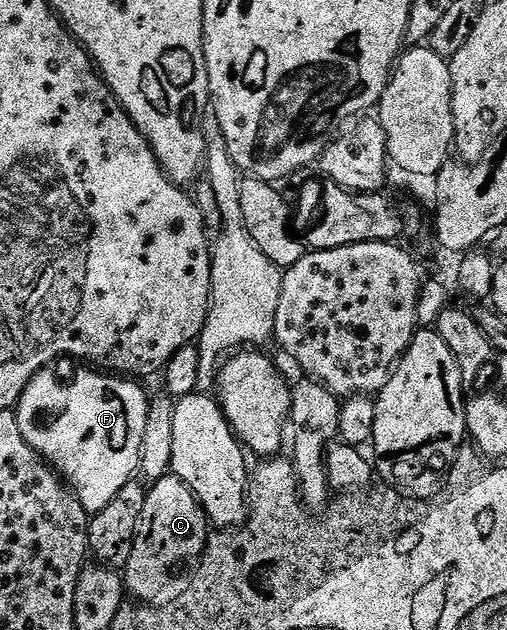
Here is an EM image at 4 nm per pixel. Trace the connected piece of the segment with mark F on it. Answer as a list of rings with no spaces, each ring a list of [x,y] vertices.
[[[50,370],[36,373],[18,399],[16,415],[26,444],[32,446],[65,480],[86,512],[93,514],[110,505],[116,494],[131,483],[139,471],[140,448],[148,426],[151,397],[146,396],[137,379],[107,374],[102,370],[86,371],[90,372],[80,373],[71,384],[61,384]]]

